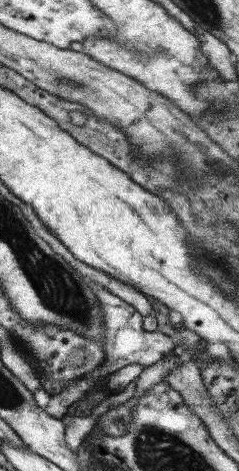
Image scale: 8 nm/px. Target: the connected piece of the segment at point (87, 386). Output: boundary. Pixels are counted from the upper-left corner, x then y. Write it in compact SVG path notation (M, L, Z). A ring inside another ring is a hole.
M85 279L85 283L91 287L91 291L93 291L93 295L97 297L97 303L99 303L99 307L101 307L101 311L103 311L103 319L105 319L103 325L105 325L105 331L107 331L107 333L105 333L105 335L107 335L107 337L105 337L105 345L103 345L105 359L103 359L103 363L101 363L93 373L89 373L89 375L85 375L85 377L81 377L81 379L77 379L77 381L67 381L67 387L65 387L61 393L49 397L49 401L47 401L47 405L45 405L43 411L45 411L49 417L53 417L53 419L61 419L63 415L67 415L69 405L73 405L73 403L81 401L85 395L89 395L89 391L91 391L93 385L101 383L107 375L115 373L117 369L121 369L121 367L125 367L125 365L131 365L131 363L141 363L143 369L145 369L145 367L149 367L149 365L153 365L153 363L159 363L163 357L175 353L175 347L171 345L171 341L169 341L167 335L163 335L163 333L159 333L159 331L151 331L151 333L149 333L149 331L143 331L143 329L141 329L143 315L141 315L137 309L133 309L129 303L121 301L117 295L113 295L113 293L109 293L109 291L103 291L103 287L99 287L97 283L87 281L87 279Z

